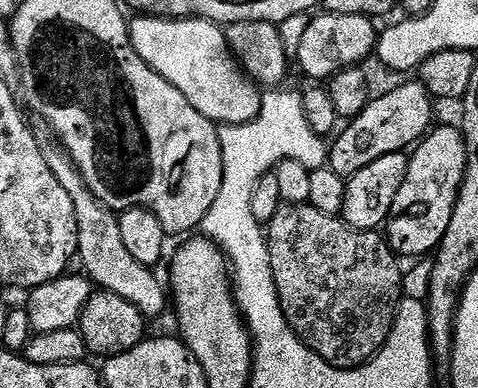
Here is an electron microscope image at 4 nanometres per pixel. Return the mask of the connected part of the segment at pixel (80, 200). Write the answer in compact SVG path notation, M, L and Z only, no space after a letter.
M45 144L43 146L46 167L54 171L58 183L66 187L66 195L70 195L70 203L74 203L74 215L78 219L78 261L84 264L83 272L90 278L93 286L99 287L103 292L122 295L126 303L134 303L140 314L146 319L160 317L164 308L169 308L170 293L155 277L153 270L147 265L138 263L126 246L122 244L122 227L119 216L113 210L105 207L86 187L82 175L77 171L76 164L68 158L67 153L59 144Z

